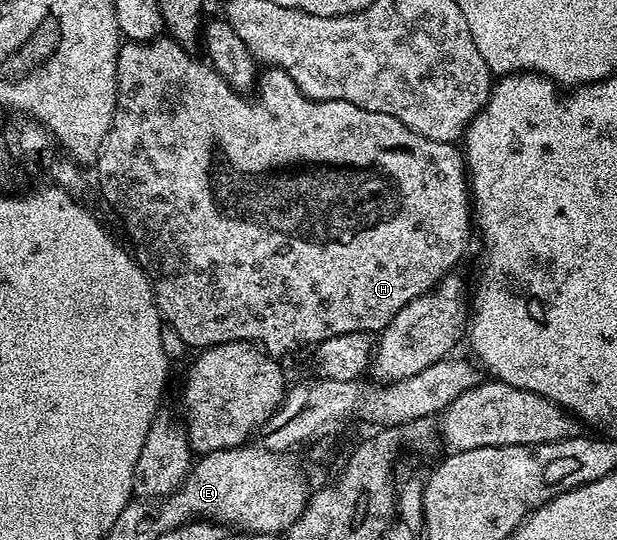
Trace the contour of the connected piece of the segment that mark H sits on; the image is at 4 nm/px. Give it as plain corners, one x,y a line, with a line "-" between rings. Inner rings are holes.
158,36
148,42
126,41
117,52
117,103
113,122
95,159
101,194
113,205
134,242
132,253
153,283
162,319
187,345
208,348
220,342
252,342
262,347
270,358
281,360
296,348
297,342
316,344
347,332
380,332
399,308
433,289
456,267
453,265
469,246
475,211
471,205
465,156
454,143
428,138
407,128
395,116
359,108
354,102
308,98
287,72
276,68
266,69
266,74
264,71
260,75
255,87
257,99
249,103
245,99
248,97
233,90
208,61
198,58
168,36
-
212,262
217,265
214,270
209,267

